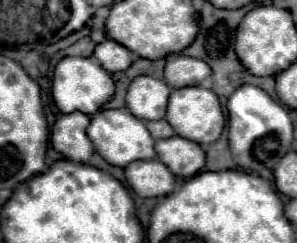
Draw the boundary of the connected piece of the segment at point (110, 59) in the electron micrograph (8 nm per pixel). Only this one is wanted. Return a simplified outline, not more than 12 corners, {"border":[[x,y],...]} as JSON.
{"border":[[113,39],[95,47],[93,57],[109,73],[125,71],[133,53]]}

